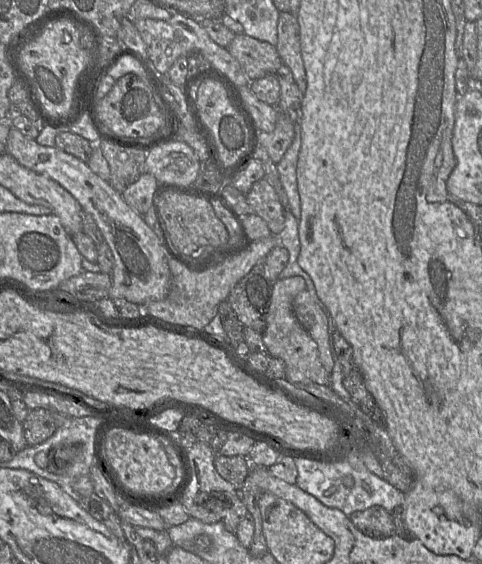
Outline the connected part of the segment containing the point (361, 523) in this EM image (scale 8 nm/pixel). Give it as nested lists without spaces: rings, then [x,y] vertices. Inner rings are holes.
[[[371,506],[363,511],[356,511],[349,517],[355,527],[371,538],[384,539],[395,534],[391,513],[382,506]]]

